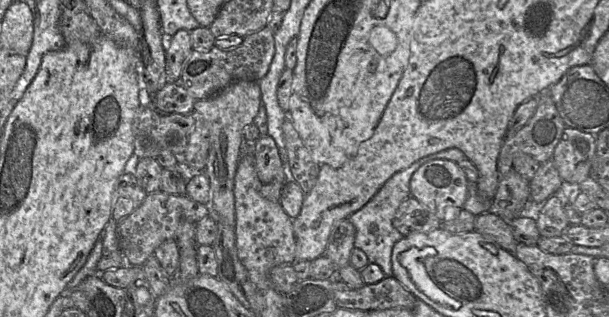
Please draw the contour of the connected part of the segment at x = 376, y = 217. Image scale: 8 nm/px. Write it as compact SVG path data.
M449 148L419 159L408 168L394 174L366 205L348 217L356 231L354 246L365 252L369 263L378 264L383 270L385 276L393 276L391 262L392 250L395 243L403 237L392 224L394 215L399 205L406 198L411 196L410 180L414 172L416 172L416 170L423 164L436 159L459 162L467 159L467 157L461 150L457 148Z

